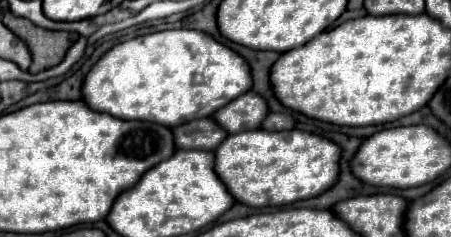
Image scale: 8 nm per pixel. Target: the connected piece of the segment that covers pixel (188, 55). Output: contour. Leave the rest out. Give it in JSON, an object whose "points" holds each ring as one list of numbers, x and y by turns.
{"points":[[172,29,136,37,112,47,86,75,82,93,90,109,110,113,118,119,154,121,166,127,178,127,192,119,212,117,226,103,234,101,238,95,244,95,250,89,252,89,252,71,244,57,240,57,230,47,218,43,204,31]]}

